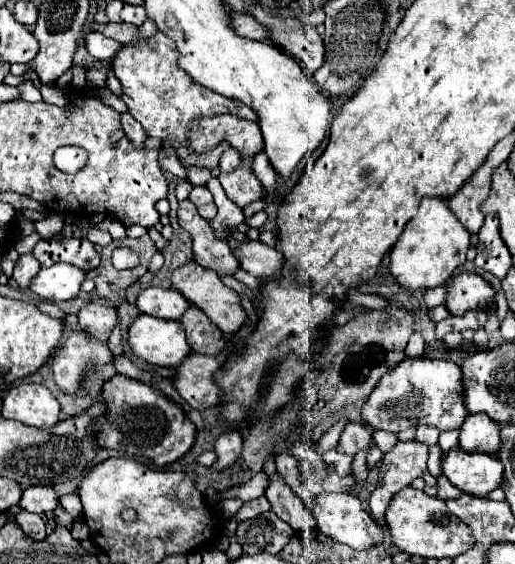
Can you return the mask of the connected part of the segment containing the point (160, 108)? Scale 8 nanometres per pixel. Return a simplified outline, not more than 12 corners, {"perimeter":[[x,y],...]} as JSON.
{"perimeter":[[161,33],[113,59],[119,99],[183,167],[213,169],[227,147],[191,155],[187,125],[245,103],[201,87],[179,69]]}

